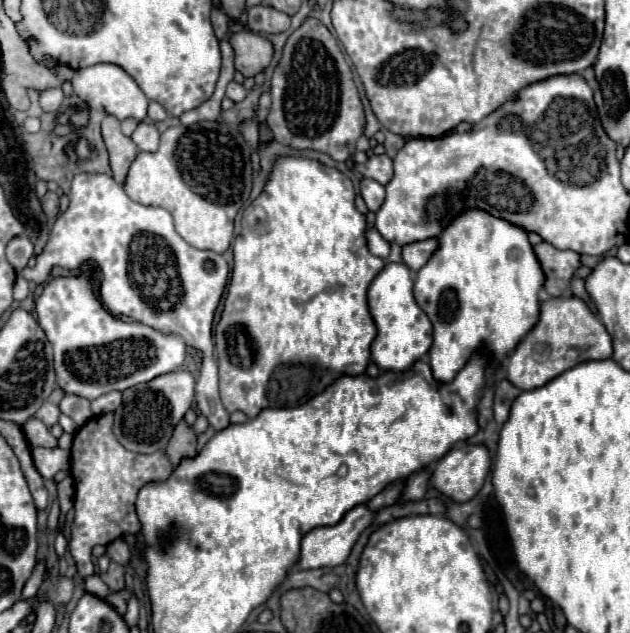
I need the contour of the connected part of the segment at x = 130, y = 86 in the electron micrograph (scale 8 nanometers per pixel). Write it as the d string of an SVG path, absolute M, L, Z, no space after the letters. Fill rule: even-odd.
M99 63L99 65L79 69L75 71L71 83L73 83L75 95L79 95L91 109L99 109L109 115L115 115L119 121L135 119L137 123L141 123L147 117L147 105L149 105L147 97L143 95L139 85L117 65Z

